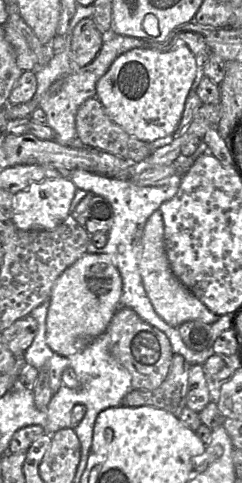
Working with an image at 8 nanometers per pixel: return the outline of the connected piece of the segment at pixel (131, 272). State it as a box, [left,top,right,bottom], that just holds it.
[68,170,213,365]

